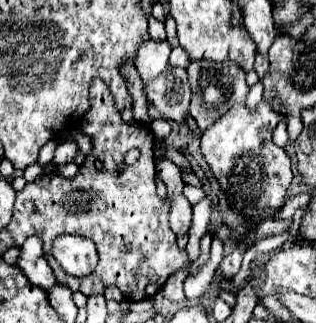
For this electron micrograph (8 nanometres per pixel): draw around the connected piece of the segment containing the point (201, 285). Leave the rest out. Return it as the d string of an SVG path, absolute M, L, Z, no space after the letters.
M215 237L213 245L211 245L211 257L209 257L209 261L203 267L199 267L199 271L195 275L189 275L185 279L185 295L187 295L187 299L191 303L197 303L201 299L201 295L207 291L207 287L209 287L209 283L211 283L211 279L215 275L215 269L219 267L221 259L223 259L223 245Z

